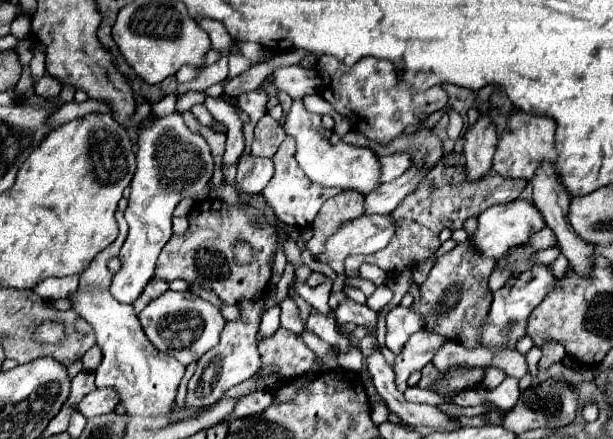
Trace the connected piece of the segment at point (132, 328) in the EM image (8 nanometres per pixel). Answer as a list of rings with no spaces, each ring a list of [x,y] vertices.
[[[89,290],[85,292],[75,292],[69,296],[73,302],[73,310],[85,318],[97,336],[97,344],[103,350],[103,360],[99,364],[99,368],[95,370],[95,384],[97,388],[113,388],[119,394],[119,404],[125,406],[125,412],[131,416],[165,416],[173,410],[173,402],[175,402],[175,394],[177,394],[177,386],[185,374],[185,366],[179,364],[177,360],[173,360],[173,356],[167,356],[165,352],[159,352],[157,348],[153,348],[153,344],[149,344],[139,318],[133,310],[131,304],[121,304],[117,302],[109,290]]]

